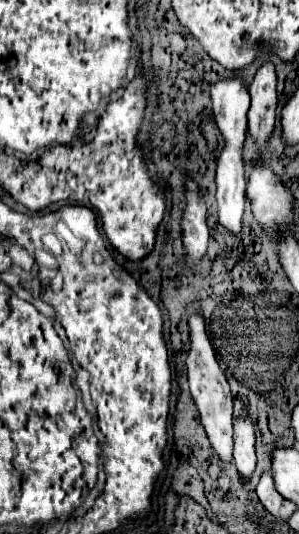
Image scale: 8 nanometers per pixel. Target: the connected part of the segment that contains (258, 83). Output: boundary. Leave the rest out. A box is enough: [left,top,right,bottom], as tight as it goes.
[248,62,276,150]

